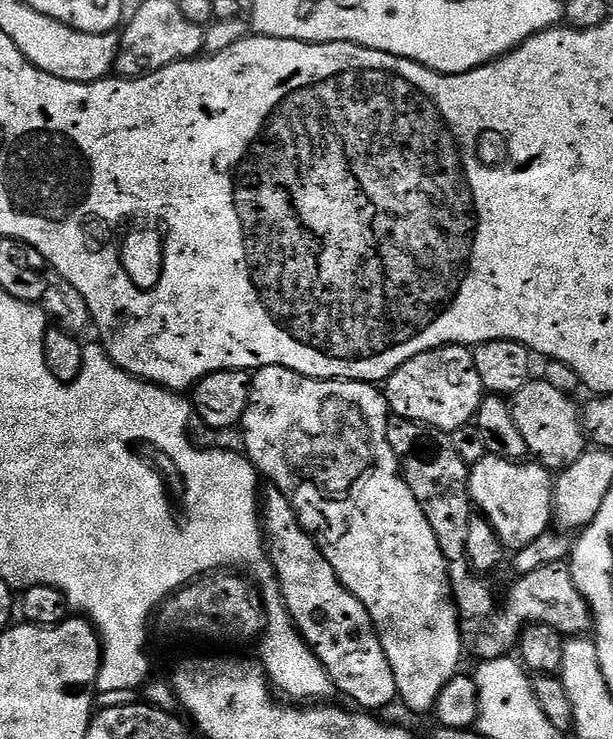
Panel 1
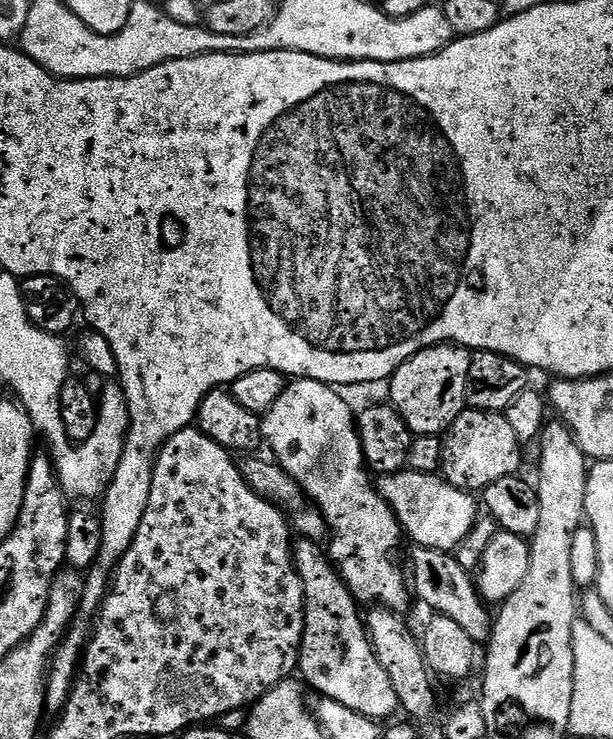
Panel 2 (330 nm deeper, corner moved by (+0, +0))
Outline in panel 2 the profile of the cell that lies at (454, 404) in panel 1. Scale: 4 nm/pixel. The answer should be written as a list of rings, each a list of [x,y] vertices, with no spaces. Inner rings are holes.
[[[438,344],[414,354],[390,377],[390,403],[416,436],[439,437],[448,431],[466,405],[466,378],[470,374],[472,352],[455,344]]]

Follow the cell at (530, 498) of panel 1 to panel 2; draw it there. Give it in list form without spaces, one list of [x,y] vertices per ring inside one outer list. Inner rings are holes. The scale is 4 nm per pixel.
[[[405,470],[396,472],[392,476],[380,476],[375,481],[375,486],[380,492],[380,497],[394,510],[403,535],[407,539],[409,536],[413,540],[411,543],[415,547],[433,548],[434,550],[455,553],[456,549],[460,547],[460,543],[472,533],[473,528],[478,523],[478,511],[476,512],[476,504],[478,508],[477,497],[471,492],[463,492],[454,486],[450,486],[443,475],[431,476],[430,474]]]

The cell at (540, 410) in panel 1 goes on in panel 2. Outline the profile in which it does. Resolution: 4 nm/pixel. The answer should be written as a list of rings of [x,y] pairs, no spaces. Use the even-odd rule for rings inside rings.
[[[465,407],[464,411],[458,414],[455,422],[448,427],[448,431],[443,433],[442,447],[438,452],[438,468],[450,486],[463,492],[480,494],[486,486],[490,486],[490,482],[498,482],[498,478],[515,476],[521,471],[520,450],[522,443],[514,434],[513,427],[507,422],[504,412],[487,412]]]

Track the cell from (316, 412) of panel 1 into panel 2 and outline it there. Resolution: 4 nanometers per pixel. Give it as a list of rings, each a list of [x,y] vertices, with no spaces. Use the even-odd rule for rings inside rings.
[[[293,379],[282,390],[278,402],[274,402],[274,406],[263,413],[262,440],[266,448],[268,444],[269,450],[273,452],[271,455],[275,463],[286,470],[286,474],[294,478],[294,482],[298,482],[305,497],[311,503],[312,500],[316,503],[317,510],[332,527],[332,545],[327,545],[326,551],[332,563],[338,566],[340,577],[357,601],[364,606],[379,606],[404,614],[407,613],[408,600],[410,601],[410,585],[401,565],[399,568],[394,561],[388,560],[402,541],[402,529],[394,510],[380,497],[370,469],[364,463],[354,408],[352,412],[351,406],[336,392],[339,391],[333,385],[317,380]]]

